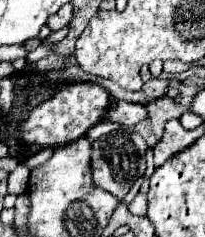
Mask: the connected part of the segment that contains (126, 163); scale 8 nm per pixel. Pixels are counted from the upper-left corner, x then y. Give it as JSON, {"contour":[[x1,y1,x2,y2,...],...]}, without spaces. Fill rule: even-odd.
{"contour":[[119,129,113,131,97,141,93,141,93,181,97,187,109,191,115,195,119,201,129,193,131,185,145,173,145,153,147,153,147,143,137,131,127,131]]}

